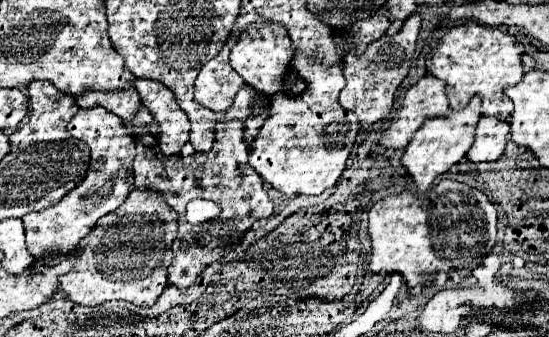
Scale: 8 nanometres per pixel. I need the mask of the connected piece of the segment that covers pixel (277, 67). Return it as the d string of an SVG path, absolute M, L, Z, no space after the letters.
M273 21L251 23L237 37L237 43L231 47L229 55L231 67L245 79L245 83L265 95L275 95L281 91L283 77L291 65L291 59L293 59L293 43L289 43L289 33L285 25Z

